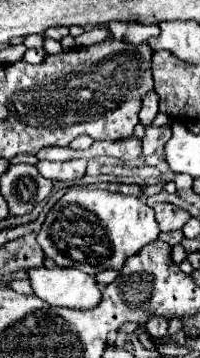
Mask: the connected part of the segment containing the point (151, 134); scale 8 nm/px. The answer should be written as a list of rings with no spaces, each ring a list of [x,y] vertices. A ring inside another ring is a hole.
[[[149,125],[143,137],[143,155],[153,155],[157,151],[161,151],[165,147],[165,143],[169,141],[169,133],[171,127],[163,125],[163,127],[153,127]]]

